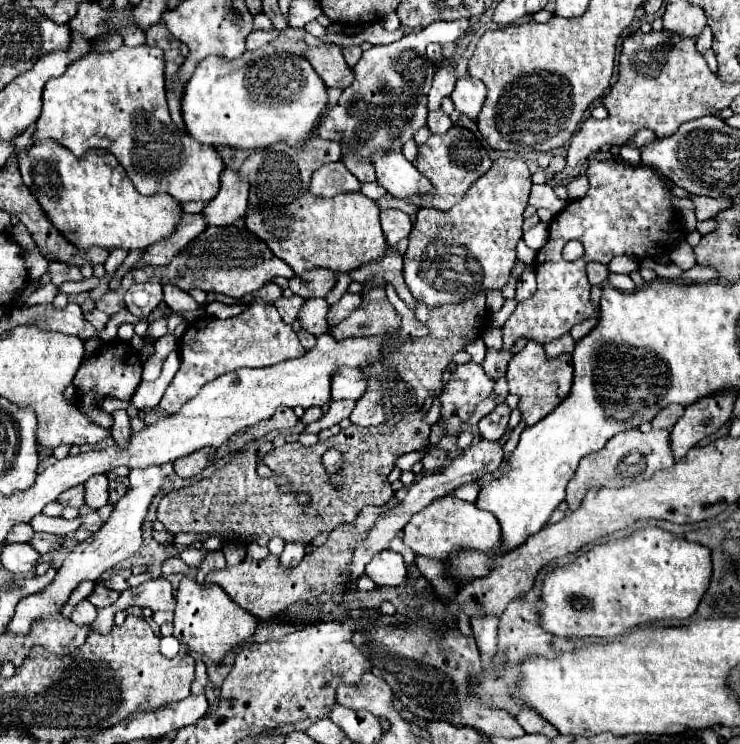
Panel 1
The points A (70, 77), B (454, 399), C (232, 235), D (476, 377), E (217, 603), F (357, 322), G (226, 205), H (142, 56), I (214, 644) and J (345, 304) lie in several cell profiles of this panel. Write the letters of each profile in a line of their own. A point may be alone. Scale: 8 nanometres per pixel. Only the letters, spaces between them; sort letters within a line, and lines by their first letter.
A H
B D
C
E I
F
G
J

